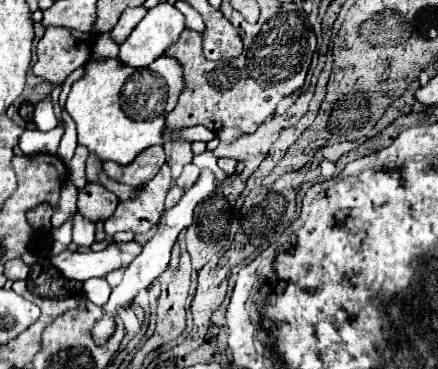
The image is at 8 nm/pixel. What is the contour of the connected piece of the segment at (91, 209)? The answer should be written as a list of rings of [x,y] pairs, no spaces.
[[[86,184],[78,192],[78,212],[92,222],[108,220],[118,206],[118,198],[100,184]]]

